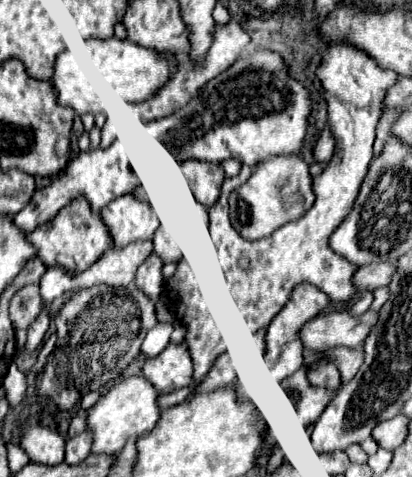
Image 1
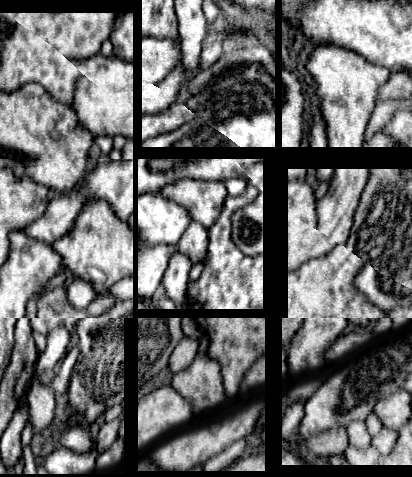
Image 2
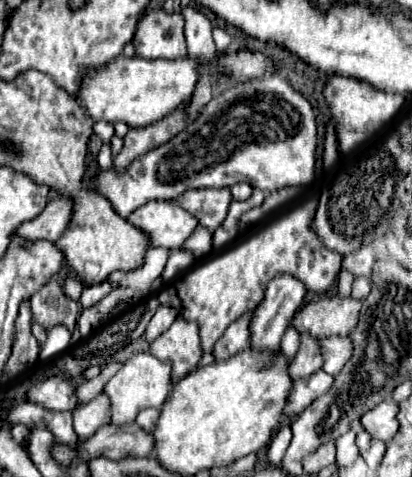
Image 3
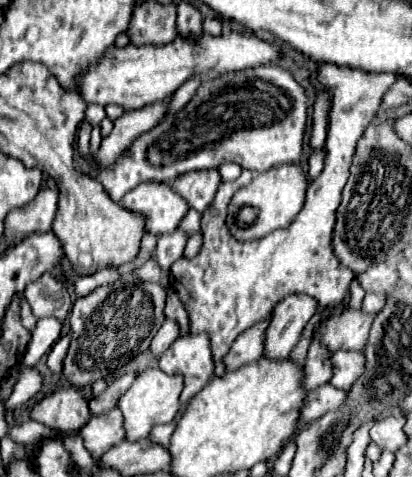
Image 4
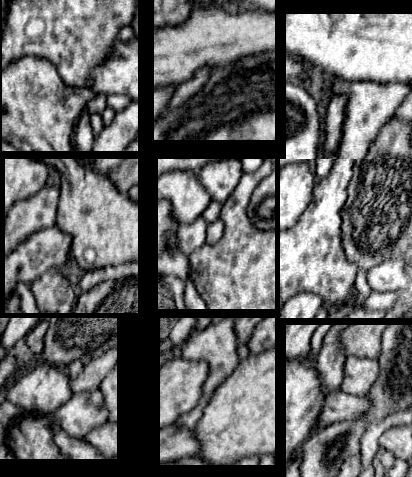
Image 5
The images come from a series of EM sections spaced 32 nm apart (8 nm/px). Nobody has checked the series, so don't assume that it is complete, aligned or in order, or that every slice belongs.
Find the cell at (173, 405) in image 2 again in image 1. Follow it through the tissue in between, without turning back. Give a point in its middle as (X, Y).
(131, 410)

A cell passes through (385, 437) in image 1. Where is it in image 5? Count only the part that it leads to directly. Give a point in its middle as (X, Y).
(400, 441)

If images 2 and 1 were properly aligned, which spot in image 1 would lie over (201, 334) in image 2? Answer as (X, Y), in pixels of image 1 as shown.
(174, 323)

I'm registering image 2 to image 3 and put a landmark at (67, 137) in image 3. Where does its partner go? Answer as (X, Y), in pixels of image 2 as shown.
(68, 150)

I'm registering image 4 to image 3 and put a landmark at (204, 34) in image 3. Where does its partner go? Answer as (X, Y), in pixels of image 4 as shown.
(195, 21)

